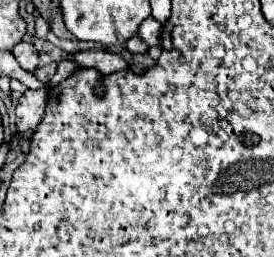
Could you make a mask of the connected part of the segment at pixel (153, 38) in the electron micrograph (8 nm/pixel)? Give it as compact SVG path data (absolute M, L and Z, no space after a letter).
M147 17L147 19L139 25L139 31L137 31L139 39L141 39L145 45L149 45L149 47L153 47L153 45L159 43L159 33L161 33L161 23L155 21L153 17Z

